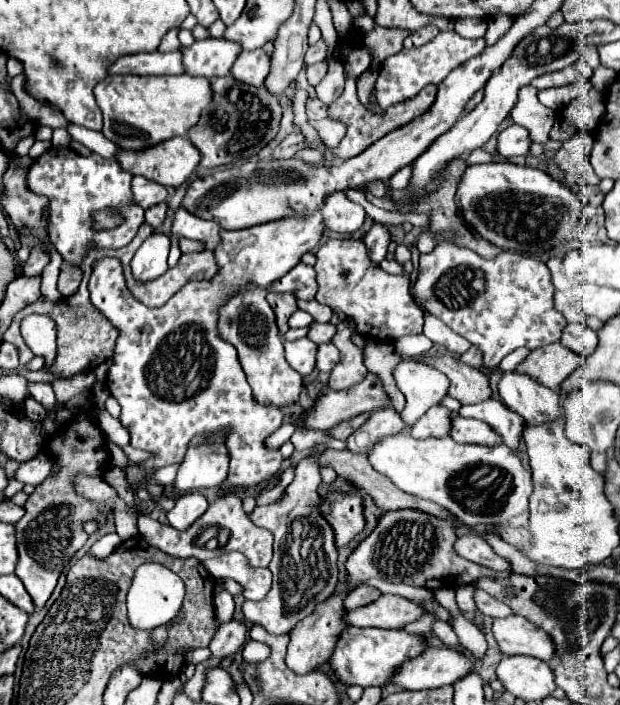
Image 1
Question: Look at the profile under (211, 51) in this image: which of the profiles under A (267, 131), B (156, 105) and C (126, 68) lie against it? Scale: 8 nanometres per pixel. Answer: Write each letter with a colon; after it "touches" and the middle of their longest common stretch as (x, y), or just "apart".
A: touches (218, 76)
B: touches (196, 75)
C: touches (181, 61)

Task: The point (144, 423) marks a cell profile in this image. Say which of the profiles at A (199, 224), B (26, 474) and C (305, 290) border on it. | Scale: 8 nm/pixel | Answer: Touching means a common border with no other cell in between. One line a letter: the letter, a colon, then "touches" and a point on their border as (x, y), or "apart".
A: touches (218, 239)
B: apart
C: touches (285, 274)

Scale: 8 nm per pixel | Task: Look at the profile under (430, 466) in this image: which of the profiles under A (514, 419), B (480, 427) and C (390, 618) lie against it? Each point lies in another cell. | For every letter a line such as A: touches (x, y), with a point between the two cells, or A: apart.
A: touches (508, 447)
B: touches (472, 443)
C: apart

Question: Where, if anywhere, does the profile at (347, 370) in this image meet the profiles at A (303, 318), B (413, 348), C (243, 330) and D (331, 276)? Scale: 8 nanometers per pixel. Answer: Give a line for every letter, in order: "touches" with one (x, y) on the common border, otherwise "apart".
A: apart
B: apart
C: apart
D: touches (354, 321)

